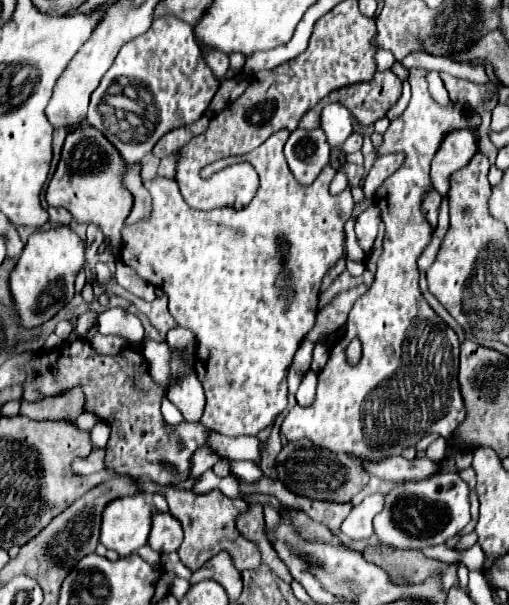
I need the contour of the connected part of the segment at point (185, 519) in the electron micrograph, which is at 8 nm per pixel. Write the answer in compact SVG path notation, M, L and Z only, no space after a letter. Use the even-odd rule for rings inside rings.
M144 482L142 486L144 486L142 490L148 494L154 494L154 492L166 494L170 514L176 516L184 528L184 542L182 542L178 554L180 554L182 564L188 566L192 572L202 568L204 562L208 562L220 550L228 550L232 554L238 570L258 570L262 566L262 554L260 554L256 542L242 538L242 534L236 528L236 518L246 514L250 508L250 504L246 500L238 500L238 498L232 500L232 498L224 496L220 490L212 490L208 494L194 494L192 490L166 488L166 486L156 486L152 482Z

